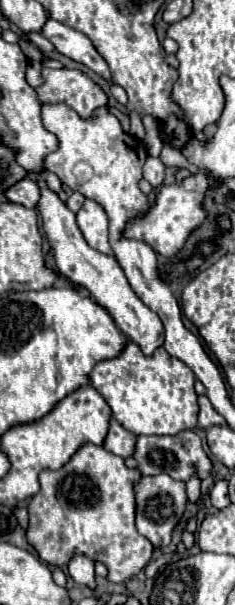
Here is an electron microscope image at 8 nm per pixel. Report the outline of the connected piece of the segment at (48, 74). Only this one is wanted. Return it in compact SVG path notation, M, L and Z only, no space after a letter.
M43 68L43 84L35 92L41 104L67 104L85 120L109 102L99 84L81 70L71 68Z

